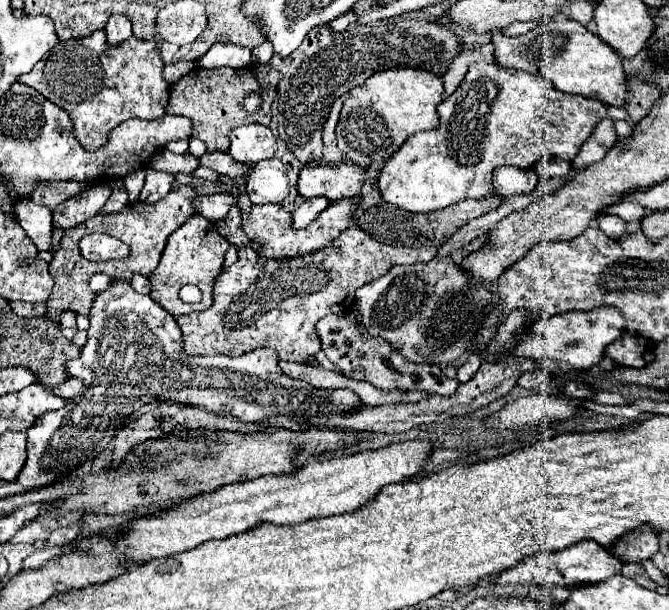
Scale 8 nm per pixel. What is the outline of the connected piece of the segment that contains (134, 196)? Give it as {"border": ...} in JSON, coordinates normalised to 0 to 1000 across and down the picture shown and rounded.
{"border":[[[217,279],[196,284],[193,290],[187,290],[187,307],[190,307],[190,316],[193,316],[193,333],[205,330],[208,326],[208,316],[214,310],[214,293],[217,293]]]}

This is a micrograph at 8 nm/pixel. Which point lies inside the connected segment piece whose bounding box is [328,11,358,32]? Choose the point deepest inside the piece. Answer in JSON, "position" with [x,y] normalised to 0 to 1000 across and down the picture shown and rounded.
{"position":[507,39]}

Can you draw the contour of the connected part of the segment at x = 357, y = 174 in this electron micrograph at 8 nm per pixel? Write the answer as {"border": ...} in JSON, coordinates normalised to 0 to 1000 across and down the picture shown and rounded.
{"border":[[[471,264],[450,277],[444,310],[453,323],[489,323],[495,330],[507,330],[537,320],[543,300],[555,297],[552,280],[555,274],[525,264],[510,270],[486,270]]]}

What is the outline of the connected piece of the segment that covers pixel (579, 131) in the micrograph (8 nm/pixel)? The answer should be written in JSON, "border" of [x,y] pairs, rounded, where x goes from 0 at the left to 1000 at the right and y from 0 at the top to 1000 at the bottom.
{"border":[[[707,103],[686,146],[656,172],[653,185],[656,208],[647,215],[620,218],[567,280],[564,307],[572,330],[605,346],[644,349],[692,326],[725,326],[740,316],[734,300],[740,274],[767,270],[776,277],[791,277],[818,254],[854,264],[892,202],[907,192],[907,175],[898,166],[871,156],[833,149],[824,133],[815,133],[809,123],[755,113],[743,103]]]}

